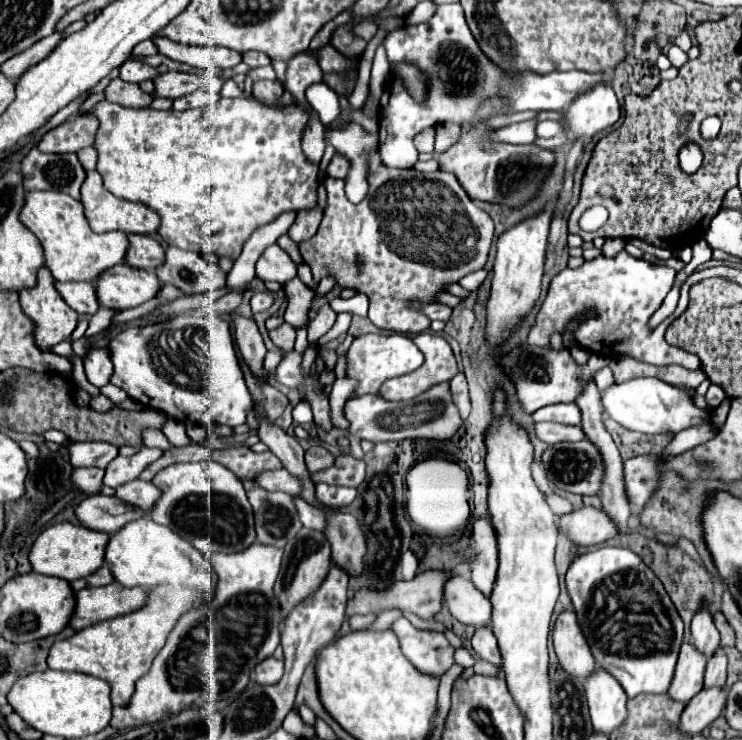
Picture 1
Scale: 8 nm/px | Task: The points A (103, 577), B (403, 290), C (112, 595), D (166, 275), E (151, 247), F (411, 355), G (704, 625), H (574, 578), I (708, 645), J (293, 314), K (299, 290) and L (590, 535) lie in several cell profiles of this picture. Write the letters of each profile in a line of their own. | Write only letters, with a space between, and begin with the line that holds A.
A
B
C
D
E
F
G I
H
J K
L

